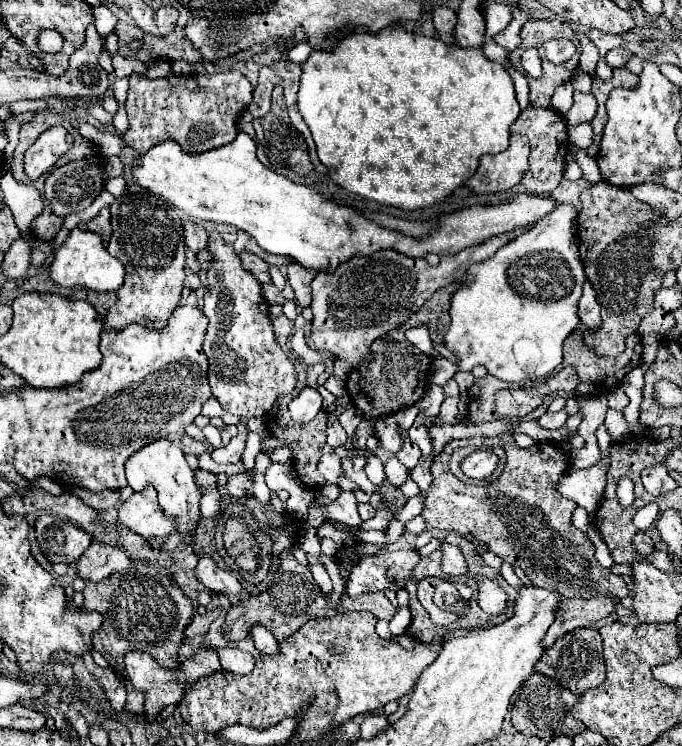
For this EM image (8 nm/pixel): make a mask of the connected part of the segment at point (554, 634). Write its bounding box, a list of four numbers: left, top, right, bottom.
[542,595,616,649]

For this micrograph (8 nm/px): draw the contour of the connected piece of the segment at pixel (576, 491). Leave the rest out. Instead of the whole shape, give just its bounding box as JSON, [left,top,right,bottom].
[556,427,612,515]

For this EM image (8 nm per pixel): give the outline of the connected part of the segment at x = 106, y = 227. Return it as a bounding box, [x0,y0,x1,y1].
[92,207,110,243]

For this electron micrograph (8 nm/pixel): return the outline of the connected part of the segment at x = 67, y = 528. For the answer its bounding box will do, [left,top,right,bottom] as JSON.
[36,513,92,563]

